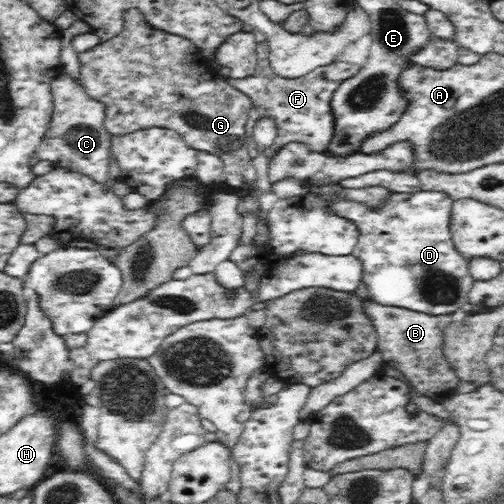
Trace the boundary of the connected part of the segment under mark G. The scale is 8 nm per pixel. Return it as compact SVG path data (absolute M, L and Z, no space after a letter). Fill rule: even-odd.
M128 11L124 30L110 40L101 41L88 52L80 53L81 82L86 94L104 104L104 128L110 138L133 135L149 128L165 128L180 133L193 149L211 152L224 161L222 181L236 186L244 179L244 170L251 162L248 153L245 126L254 101L224 78L212 74L202 51L188 40L171 32L157 31L144 23L138 11Z

